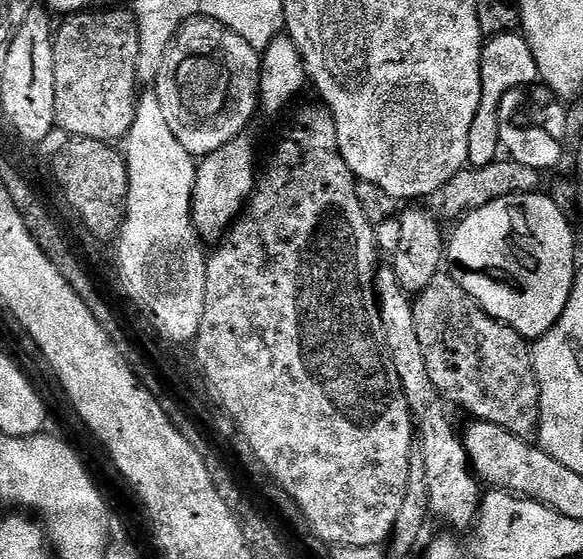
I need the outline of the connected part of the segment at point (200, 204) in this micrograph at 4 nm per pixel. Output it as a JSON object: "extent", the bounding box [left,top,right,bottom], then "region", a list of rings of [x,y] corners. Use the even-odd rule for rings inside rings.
{"extent":[191,137,256,240],"region":[[[247,137],[229,141],[213,154],[202,156],[201,162],[195,169],[195,192],[191,216],[195,222],[195,228],[199,230],[204,240],[222,240],[228,227],[243,214],[256,182],[255,147]]]}

